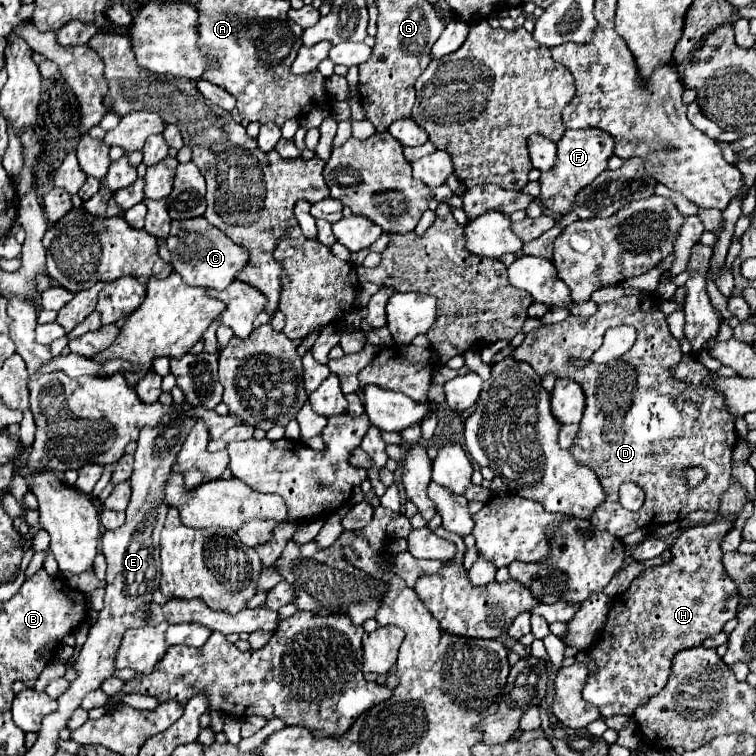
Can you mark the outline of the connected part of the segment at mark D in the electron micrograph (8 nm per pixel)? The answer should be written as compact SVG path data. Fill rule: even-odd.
M623 296L615 302L601 304L597 314L591 318L567 316L559 324L543 326L531 332L529 336L525 336L521 346L513 350L513 358L517 362L531 364L531 368L541 378L545 378L547 374L555 374L555 378L571 378L579 382L585 394L585 410L579 422L579 434L575 436L575 442L571 444L569 452L581 466L587 466L597 474L607 494L603 508L595 510L595 514L591 516L591 524L599 530L613 534L619 540L637 528L653 530L663 524L681 522L693 510L717 512L719 500L729 486L732 470L731 457L735 442L737 442L735 418L727 412L723 404L723 396L717 394L715 390L701 388L701 386L693 388L673 378L671 368L681 360L681 356L683 356L681 346L671 336L665 314L659 312L657 296ZM623 324L629 324L637 330L635 346L627 354L623 354L621 358L609 364L593 364L591 356L603 344L603 334L609 328L623 326ZM571 358L581 358L587 362L587 366L583 370L575 370L573 366L569 366ZM689 466L703 466L709 472L705 482L695 490L691 490L683 478L683 470ZM629 480L639 484L647 494L643 508L633 514L619 504L619 484L629 482Z

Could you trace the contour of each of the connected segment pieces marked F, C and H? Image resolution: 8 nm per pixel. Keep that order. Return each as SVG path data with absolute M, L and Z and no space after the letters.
M585 128L585 130L565 130L561 140L557 142L557 160L555 166L541 174L541 194L539 202L543 208L563 216L571 210L575 196L581 188L589 186L603 170L607 170L607 160L613 156L613 138L605 130L599 128Z
M203 216L173 220L167 238L167 248L171 252L173 268L177 274L181 274L185 284L209 286L215 290L225 290L235 280L235 274L247 266L247 256L249 256L249 252L243 246L235 244L227 234L211 226Z
M721 516L711 524L699 524L687 528L673 544L673 560L669 564L661 564L655 568L643 570L631 586L615 596L609 604L609 614L605 622L605 634L597 644L593 644L587 650L587 656L595 662L597 670L589 674L589 680L583 688L583 698L597 706L603 718L611 716L633 716L637 706L643 706L663 690L667 684L667 678L671 674L671 658L675 652L699 646L705 638L715 636L721 632L725 622L733 620L737 616L737 606L739 606L739 588L737 584L729 578L729 574L723 568L723 552L719 550L719 542L723 536L733 528L733 518L731 516Z

